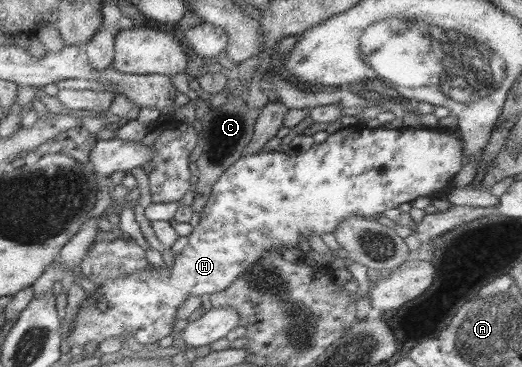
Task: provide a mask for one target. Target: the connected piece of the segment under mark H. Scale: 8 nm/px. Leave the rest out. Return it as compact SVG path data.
M399 124L391 126L380 126L377 128L369 129L367 125L349 125L338 130L333 134L329 134L326 141L322 143L314 143L309 150L299 155L288 155L287 153L279 152L277 150L272 152L261 151L259 153L253 153L251 155L242 155L235 163L232 163L222 174L221 177L215 182L211 195L200 213L200 222L195 226L192 232L188 235L186 240L188 245L185 246L181 253L175 256L175 262L173 263L173 269L155 268L151 265L148 269L133 274L127 274L126 277L119 279L107 279L98 288L99 297L105 299L109 304L106 311L100 311L97 307L96 299L88 297L82 302L81 308L72 321L70 331L68 331L68 338L63 338L69 342L69 345L78 346L84 348L89 343L101 344L101 342L116 338L128 338L132 336L137 344L152 347L160 340L164 340L166 336L169 336L173 332L174 323L178 309L182 306L189 296L207 296L215 294L227 289L231 286L231 283L238 279L250 266L262 259L267 252L271 250L279 250L283 253L288 248L299 247L299 240L305 236L309 239L312 235L323 235L323 233L335 233L335 228L339 226L341 220L347 218L347 216L361 216L371 217L375 219L382 215L383 212L398 208L401 203L410 203L415 201L417 197L435 197L438 195L445 196L451 191L451 183L455 179L455 175L461 171L463 163L463 145L461 145L461 138L453 132L451 129L443 130L439 128L432 129L431 127L423 128L404 128Z

